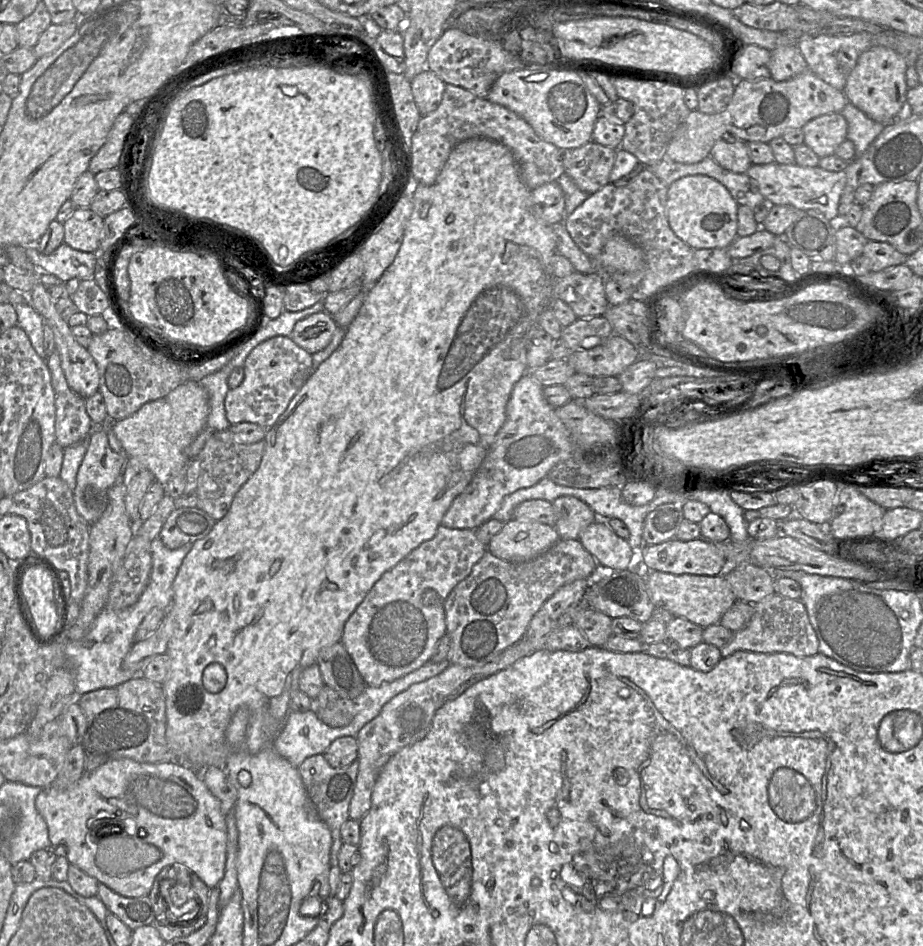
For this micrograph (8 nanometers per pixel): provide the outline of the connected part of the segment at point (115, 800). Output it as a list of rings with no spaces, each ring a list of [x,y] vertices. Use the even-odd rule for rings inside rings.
[[[130,759],[111,760],[99,766],[92,772],[84,772],[82,777],[66,790],[57,790],[54,787],[43,788],[38,794],[35,806],[39,814],[47,823],[49,840],[53,849],[60,849],[71,865],[95,878],[99,883],[109,887],[114,892],[125,897],[148,896],[155,877],[166,866],[174,863],[185,865],[196,874],[210,889],[218,886],[225,873],[227,857],[227,827],[226,816],[221,813],[220,803],[196,773],[176,762],[139,763]],[[114,832],[114,845],[106,845],[104,834]]]

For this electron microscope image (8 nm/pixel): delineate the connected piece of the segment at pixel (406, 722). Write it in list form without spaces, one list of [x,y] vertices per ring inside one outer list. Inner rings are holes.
[[[526,638],[506,648],[490,662],[481,666],[464,667],[451,663],[443,672],[423,682],[411,685],[388,701],[380,713],[358,732],[359,768],[354,793],[349,807],[349,818],[360,821],[371,808],[371,797],[376,780],[389,759],[402,748],[422,740],[429,732],[436,711],[457,698],[480,680],[514,664],[534,651],[545,648],[543,638]]]

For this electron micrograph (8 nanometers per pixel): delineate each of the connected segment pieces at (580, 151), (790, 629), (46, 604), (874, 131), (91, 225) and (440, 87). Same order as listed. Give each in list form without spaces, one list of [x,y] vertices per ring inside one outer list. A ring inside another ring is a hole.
[[[594,141],[564,152],[564,173],[582,191],[592,195],[609,183],[616,149]]]
[[[774,593],[754,604],[754,614],[747,626],[734,632],[732,641],[720,649],[722,658],[737,651],[790,653],[806,657],[819,653],[819,640],[804,603]]]
[[[33,567],[25,573],[22,592],[30,607],[35,624],[43,635],[53,633],[59,621],[53,590],[51,576],[44,568]]]
[[[848,102],[841,113],[847,121],[847,139],[855,146],[855,156],[861,156],[884,129],[885,123],[879,123]]]
[[[90,207],[76,208],[69,218],[63,223],[64,243],[73,249],[83,252],[96,253],[98,257],[98,245],[102,237],[104,217],[99,216]]]
[[[425,69],[412,81],[411,88],[421,116],[435,111],[443,98],[446,84],[432,71]]]

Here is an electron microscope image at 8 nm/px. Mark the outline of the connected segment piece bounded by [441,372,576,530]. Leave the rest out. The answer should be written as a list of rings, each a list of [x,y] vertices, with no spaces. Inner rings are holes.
[[[526,372],[515,384],[506,405],[506,419],[470,484],[452,502],[441,524],[476,530],[493,518],[506,496],[547,477],[557,464],[576,454],[576,446],[555,409],[545,399],[543,386]]]

